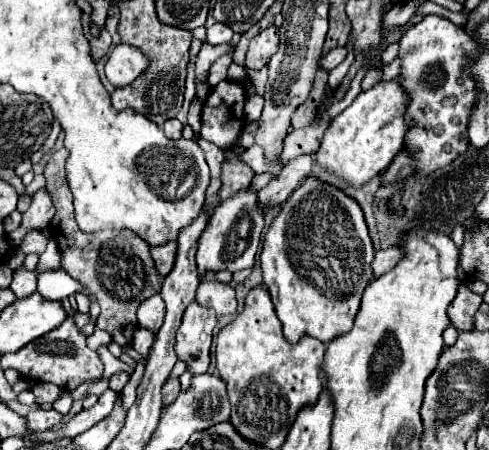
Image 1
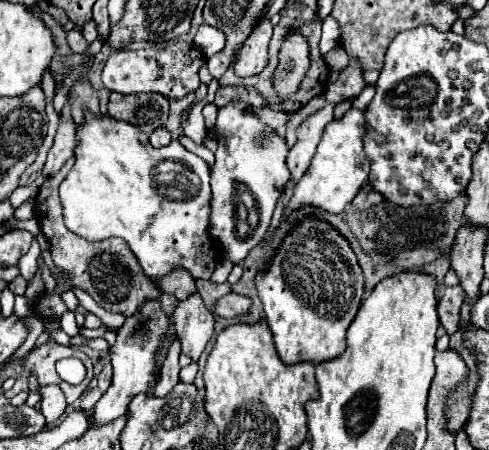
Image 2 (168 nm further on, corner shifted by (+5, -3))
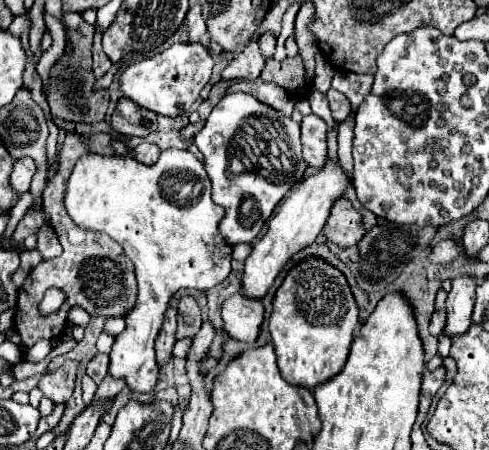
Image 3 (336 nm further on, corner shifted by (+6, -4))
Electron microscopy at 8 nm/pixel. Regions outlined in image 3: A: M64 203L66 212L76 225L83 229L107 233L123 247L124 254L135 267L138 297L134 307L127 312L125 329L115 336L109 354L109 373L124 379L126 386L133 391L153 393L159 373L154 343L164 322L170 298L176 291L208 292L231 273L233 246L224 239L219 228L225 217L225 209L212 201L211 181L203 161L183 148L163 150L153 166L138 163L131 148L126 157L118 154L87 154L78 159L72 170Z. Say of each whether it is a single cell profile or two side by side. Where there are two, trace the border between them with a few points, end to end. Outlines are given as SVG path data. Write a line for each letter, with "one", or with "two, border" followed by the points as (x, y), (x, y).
A: one

